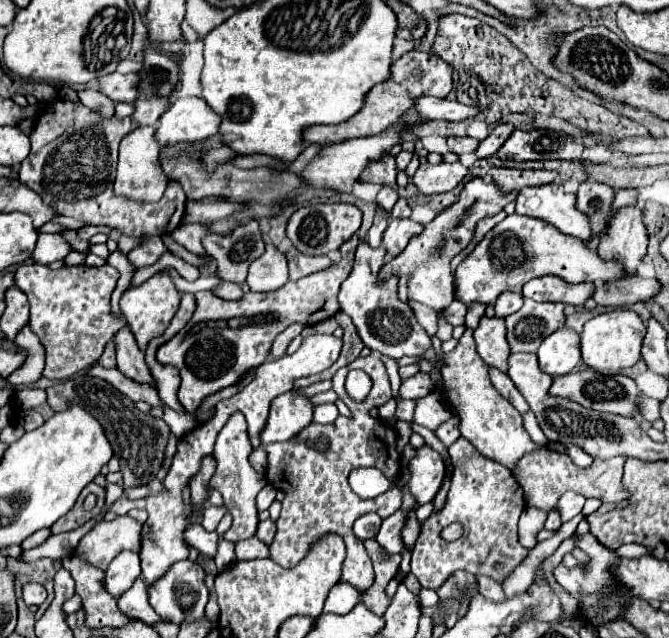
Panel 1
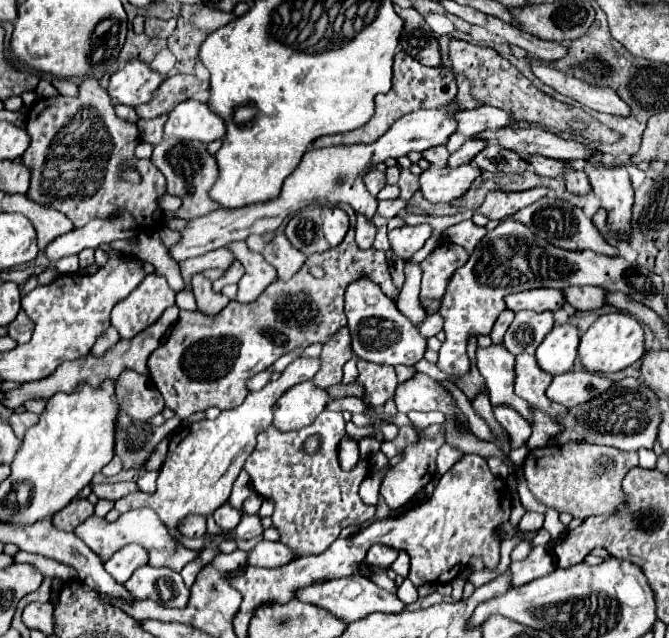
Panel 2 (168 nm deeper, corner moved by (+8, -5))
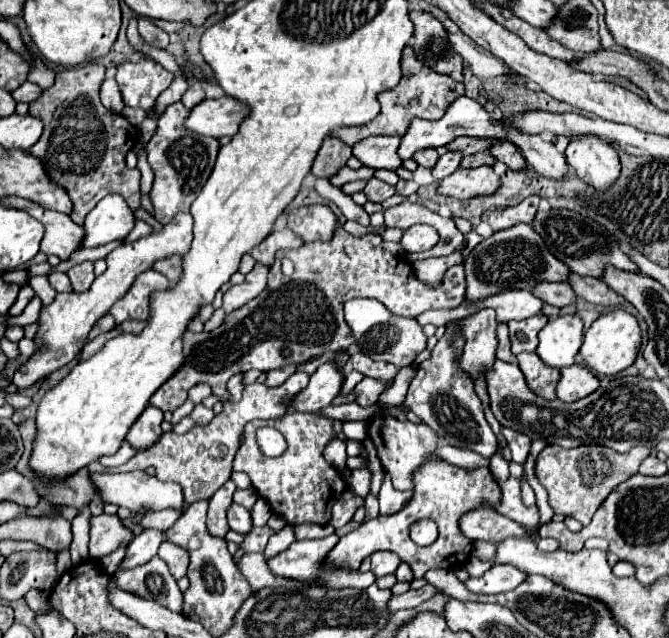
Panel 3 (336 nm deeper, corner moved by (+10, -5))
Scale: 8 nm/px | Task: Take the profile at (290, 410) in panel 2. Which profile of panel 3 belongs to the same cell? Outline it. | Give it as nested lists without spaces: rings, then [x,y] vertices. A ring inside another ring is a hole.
[[[336,362],[322,364],[312,376],[306,390],[302,390],[294,400],[292,408],[296,412],[318,412],[326,408],[338,394],[344,382],[344,372]]]

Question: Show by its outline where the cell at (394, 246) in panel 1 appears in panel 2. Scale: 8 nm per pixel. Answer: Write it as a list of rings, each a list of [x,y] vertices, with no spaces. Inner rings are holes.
[[[428,224],[400,226],[400,228],[394,228],[388,232],[388,240],[390,240],[392,252],[398,258],[410,260],[412,254],[424,246],[424,242],[428,240],[430,234],[432,234],[432,228]]]

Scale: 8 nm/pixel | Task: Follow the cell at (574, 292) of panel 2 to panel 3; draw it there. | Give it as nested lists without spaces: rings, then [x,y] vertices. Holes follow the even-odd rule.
[[[538,282],[532,288],[532,294],[536,298],[540,298],[544,304],[550,304],[550,306],[556,306],[556,308],[564,308],[564,306],[568,306],[576,300],[574,290],[566,282],[556,282],[556,284]]]

